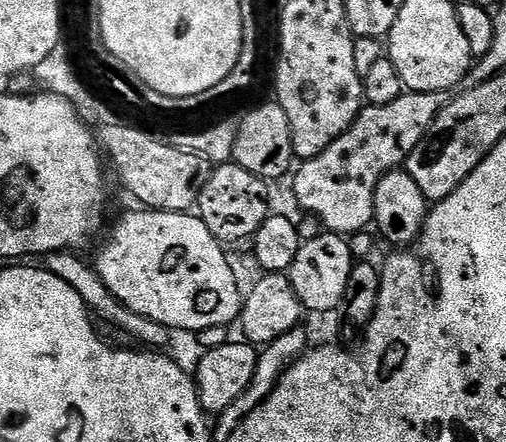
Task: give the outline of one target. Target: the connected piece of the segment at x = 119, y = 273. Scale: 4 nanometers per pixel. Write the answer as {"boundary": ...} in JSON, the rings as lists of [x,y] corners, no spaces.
{"boundary":[[[135,208],[119,218],[119,223],[111,230],[111,239],[103,246],[99,259],[93,262],[101,280],[125,308],[157,320],[168,331],[191,330],[198,332],[218,326],[230,327],[231,321],[238,319],[243,312],[244,291],[239,291],[235,283],[235,270],[227,259],[224,247],[209,232],[204,222],[191,212],[174,210],[152,210]]]}

